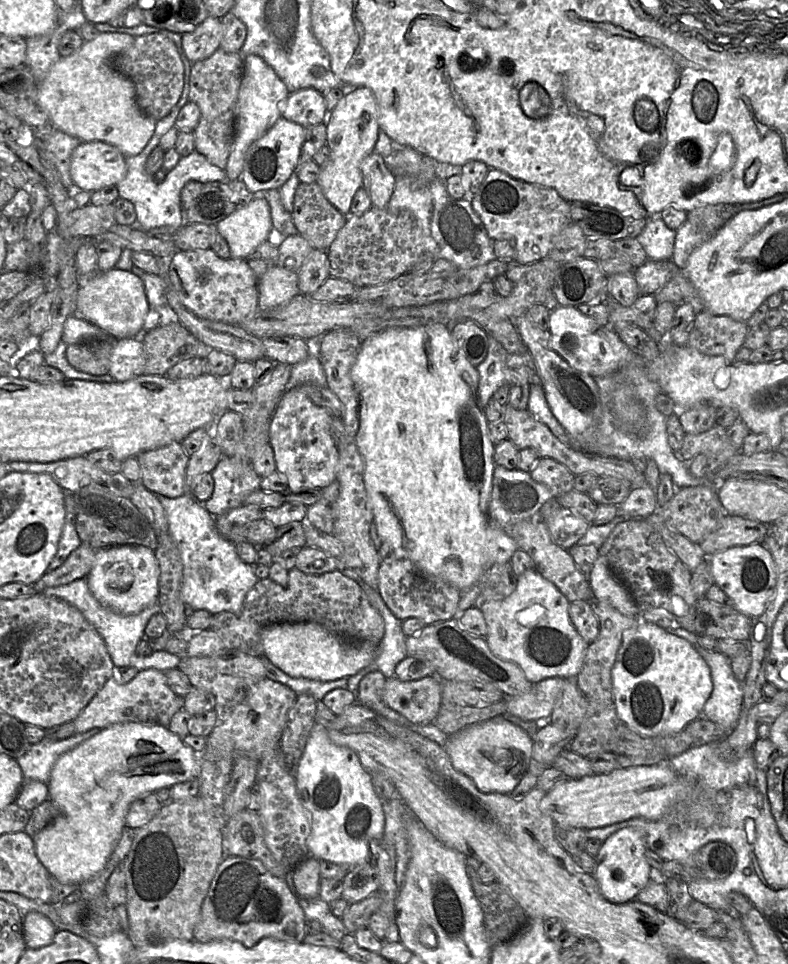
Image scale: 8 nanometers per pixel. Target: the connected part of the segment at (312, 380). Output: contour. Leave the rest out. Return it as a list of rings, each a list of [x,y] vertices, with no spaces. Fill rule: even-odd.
[[[308,340],[307,345],[310,354],[306,360],[291,365],[287,389],[299,387],[303,384],[327,386],[326,375],[319,357],[319,340]]]

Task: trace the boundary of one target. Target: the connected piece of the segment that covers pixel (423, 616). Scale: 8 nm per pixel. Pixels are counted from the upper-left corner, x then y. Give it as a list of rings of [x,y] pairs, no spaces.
[[[392,553],[380,562],[377,590],[387,607],[400,621],[418,618],[425,625],[431,625],[451,620],[458,614],[458,603],[461,597],[459,590],[428,577],[410,560],[397,558]]]

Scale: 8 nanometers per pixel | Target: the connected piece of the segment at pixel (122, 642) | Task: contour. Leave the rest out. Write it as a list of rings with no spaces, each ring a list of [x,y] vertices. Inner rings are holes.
[[[86,578],[75,579],[64,585],[46,588],[42,593],[47,597],[63,599],[81,611],[87,621],[91,623],[102,636],[114,666],[130,666],[138,670],[153,668],[163,672],[172,668],[178,668],[181,660],[181,656],[179,655],[164,650],[153,651],[148,656],[139,656],[135,652],[138,641],[142,638],[146,638],[144,636],[144,628],[148,620],[153,614],[161,612],[157,602],[135,614],[119,614],[101,604],[93,596],[88,587]]]

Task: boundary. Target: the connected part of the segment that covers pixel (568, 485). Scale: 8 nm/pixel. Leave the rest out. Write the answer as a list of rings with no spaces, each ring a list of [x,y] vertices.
[[[540,458],[530,474],[533,480],[546,485],[554,498],[574,489],[575,475],[565,465],[552,458]]]

